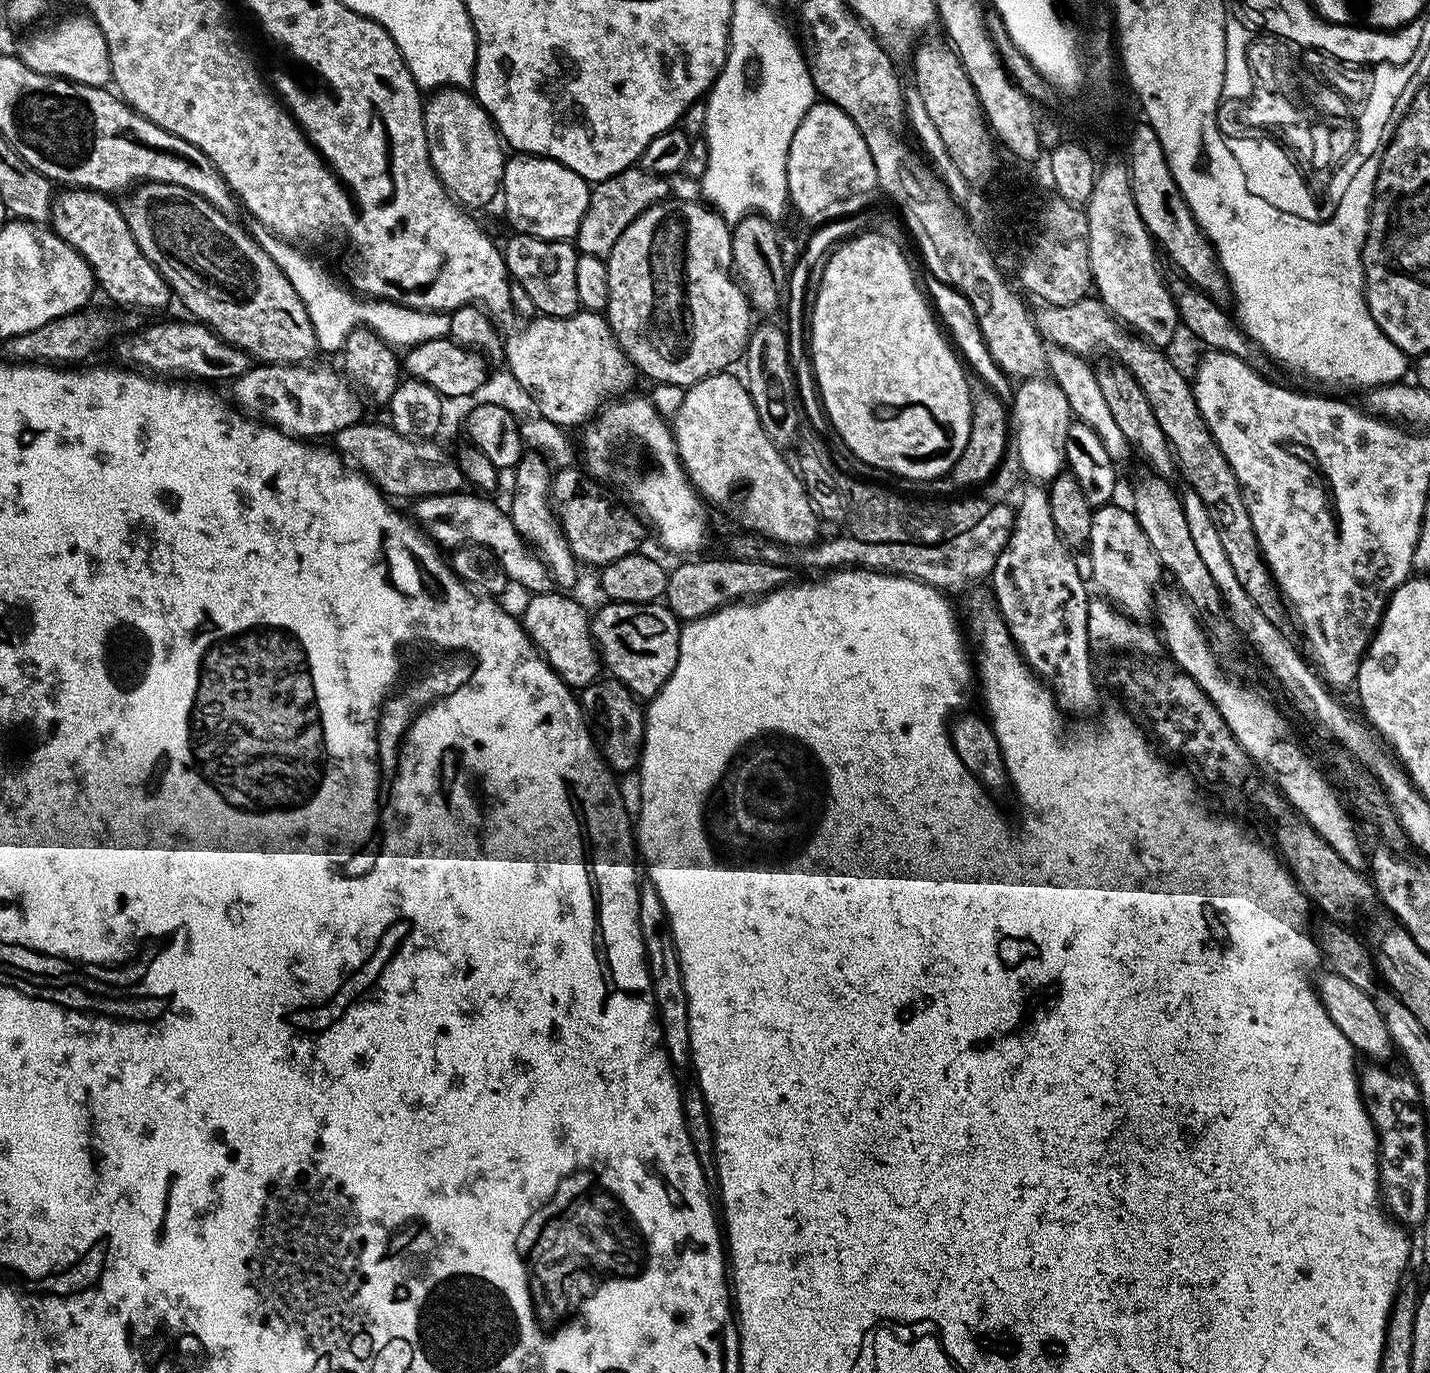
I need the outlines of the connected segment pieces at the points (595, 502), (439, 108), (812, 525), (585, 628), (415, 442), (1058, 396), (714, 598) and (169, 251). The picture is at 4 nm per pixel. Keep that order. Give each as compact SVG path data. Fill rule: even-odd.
M561 467L551 477L552 511L558 517L569 548L577 561L584 563L585 560L588 563L585 565L588 566L613 564L618 558L637 551L636 539L646 532L645 525L639 515L633 514L627 507L619 508L618 505L611 504L606 497L600 496L601 485L581 469L580 473L577 468Z
M437 88L424 100L424 133L430 162L449 196L465 209L480 208L499 197L504 183L505 145L488 112L471 91Z
M725 370L725 371L716 373L714 375L710 375L706 379L699 380L698 383L693 384L691 386L691 388L689 388L685 391L683 402L682 402L680 408L675 413L675 415L672 417L672 429L673 429L673 436L674 436L675 442L676 442L676 451L678 452L678 454L680 456L680 461L682 461L682 463L683 463L683 466L685 468L685 472L687 473L688 478L691 481L693 487L696 489L697 492L699 492L699 494L701 495L701 497L705 501L708 501L709 503L711 503L711 501L712 501L712 502L714 502L724 508L728 508L734 512L738 512L741 522L745 525L743 527L747 531L750 531L751 533L755 533L757 535L760 535L766 539L771 539L776 543L786 544L789 547L800 547L802 545L815 543L818 538L818 535L819 535L819 533L817 533L817 532L818 532L818 524L820 525L820 520L819 520L818 514L813 506L813 503L810 501L810 498L804 488L804 485L802 483L802 479L800 478L799 473L793 468L793 465L791 463L789 465L787 460L783 457L783 456L785 456L783 454L783 451L781 449L779 449L775 443L773 443L773 441L769 438L769 436L766 434L764 429L762 429L761 422L758 421L757 411L754 409L753 399L750 398L750 394L748 392L747 385L738 376L736 378L732 374L734 374L734 373Z
M549 590L547 592L537 592L527 597L528 605L524 608L522 623L524 633L532 640L545 662L556 672L562 682L566 682L573 690L585 688L587 684L592 684L598 679L602 672L602 661L599 651L592 638L592 626L590 623L590 612L572 599L571 595L560 590Z
M364 420L344 427L334 437L335 449L359 471L364 472L380 491L392 498L400 496L410 500L459 492L465 487L466 481L461 468L447 456L439 443L434 443L436 442L432 440L400 435L384 422L367 424Z
M1028 378L1010 400L1010 420L1014 425L1014 441L1018 446L1023 475L1032 482L1050 482L1065 471L1064 447L1067 430L1074 421L1070 402L1055 380L1051 378Z
M712 556L709 560L688 558L685 564L680 564L669 571L666 590L662 597L663 603L681 622L697 620L717 612L719 608L733 602L748 602L753 598L777 592L793 579L793 569L778 564L762 561L734 561L720 556Z
M153 180L137 183L124 198L122 211L126 226L130 226L130 234L134 234L138 250L150 258L175 299L177 296L184 303L189 317L207 324L223 340L238 346L256 362L302 364L311 361L312 355L317 355L314 326L310 322L310 314L306 314L306 306L302 306L298 290L290 286L290 278L282 274L274 258L270 258L255 235L251 231L243 232L229 213L220 212L205 196L186 190L186 186Z

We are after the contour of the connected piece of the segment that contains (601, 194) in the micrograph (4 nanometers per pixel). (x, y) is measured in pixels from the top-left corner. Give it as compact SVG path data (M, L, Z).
M633 166L614 174L605 180L597 180L591 185L588 205L582 214L582 222L574 237L577 253L604 260L614 250L614 242L622 238L622 230L638 218L650 206L669 199L669 181L665 177L647 172L645 168Z

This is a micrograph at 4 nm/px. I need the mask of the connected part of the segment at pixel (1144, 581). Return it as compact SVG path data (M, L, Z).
M1116 502L1105 504L1097 507L1091 518L1090 538L1086 546L1086 553L1090 558L1090 572L1092 574L1093 587L1095 586L1101 591L1099 592L1106 600L1114 605L1125 616L1131 617L1137 622L1150 618L1155 605L1155 590L1160 582L1160 578L1164 576L1163 568L1157 555L1154 554L1153 547L1150 546L1150 540L1146 537L1145 531L1142 530L1140 524L1136 520L1136 515L1127 507L1120 508Z

